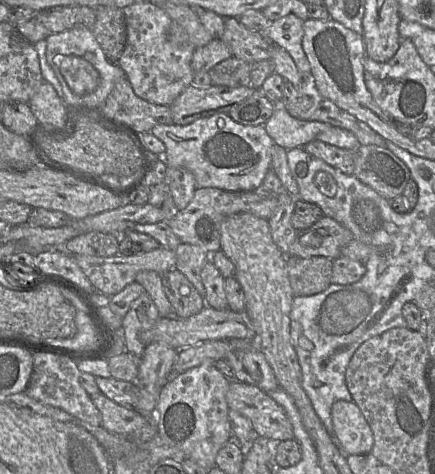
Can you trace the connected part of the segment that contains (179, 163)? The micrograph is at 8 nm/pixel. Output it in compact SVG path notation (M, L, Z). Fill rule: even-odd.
M224 113L200 118L187 125L157 125L150 132L166 147L163 155L166 166L189 170L195 177L197 189L213 187L231 192L252 191L262 184L271 169L274 141L264 126L242 125Z

